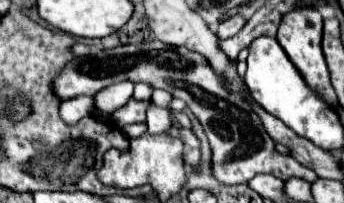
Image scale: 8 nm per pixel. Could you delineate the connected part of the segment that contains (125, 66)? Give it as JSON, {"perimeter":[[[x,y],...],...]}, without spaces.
{"perimeter":[[[160,40],[116,46],[110,50],[100,50],[90,56],[74,56],[60,70],[52,82],[52,90],[60,100],[76,96],[94,96],[102,88],[130,80],[130,82],[148,82],[154,88],[164,88],[172,92],[174,98],[186,100],[188,108],[202,122],[206,136],[212,146],[212,164],[214,176],[224,184],[242,184],[250,182],[256,174],[272,174],[282,180],[302,178],[314,182],[318,176],[312,168],[302,166],[290,154],[278,154],[272,146],[272,138],[266,134],[264,126],[244,102],[242,96],[230,94],[224,88],[222,78],[218,78],[208,60],[188,48],[168,46]]]}

